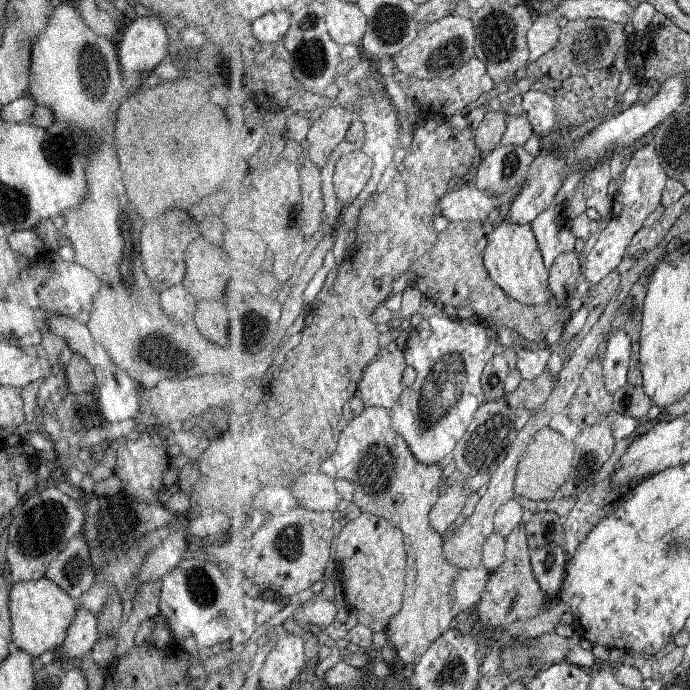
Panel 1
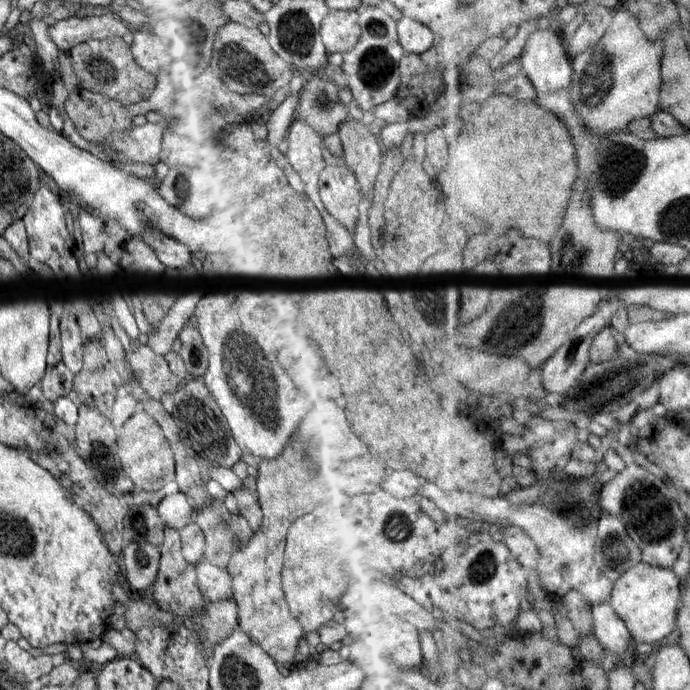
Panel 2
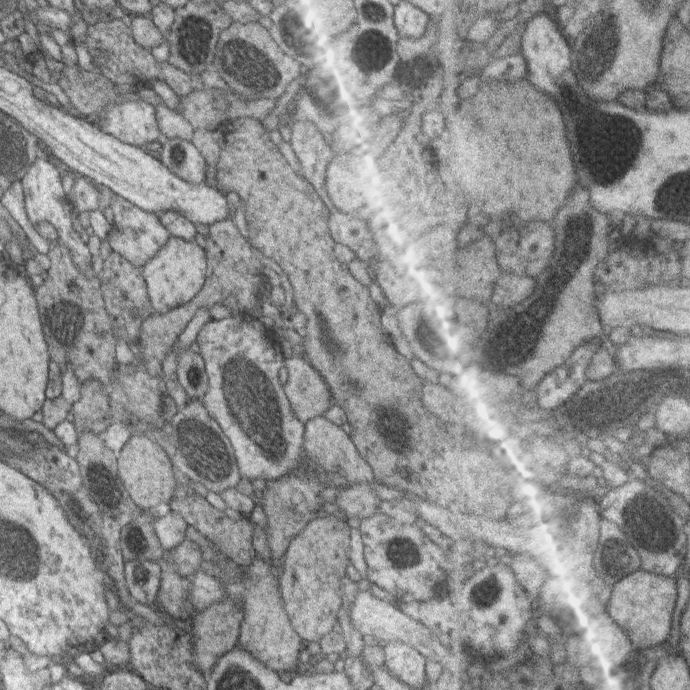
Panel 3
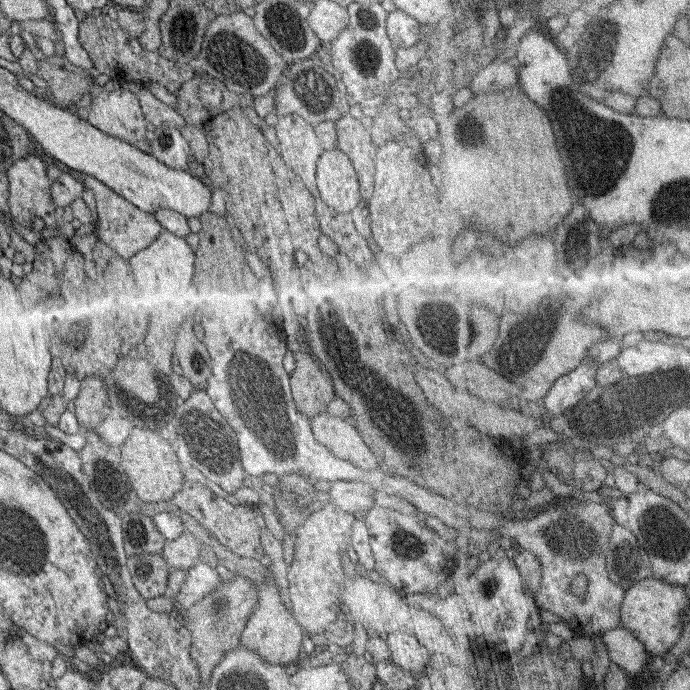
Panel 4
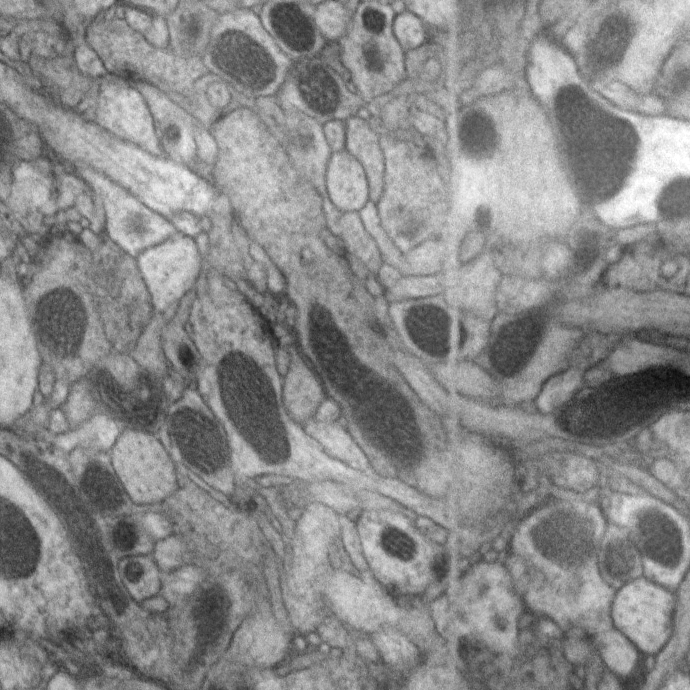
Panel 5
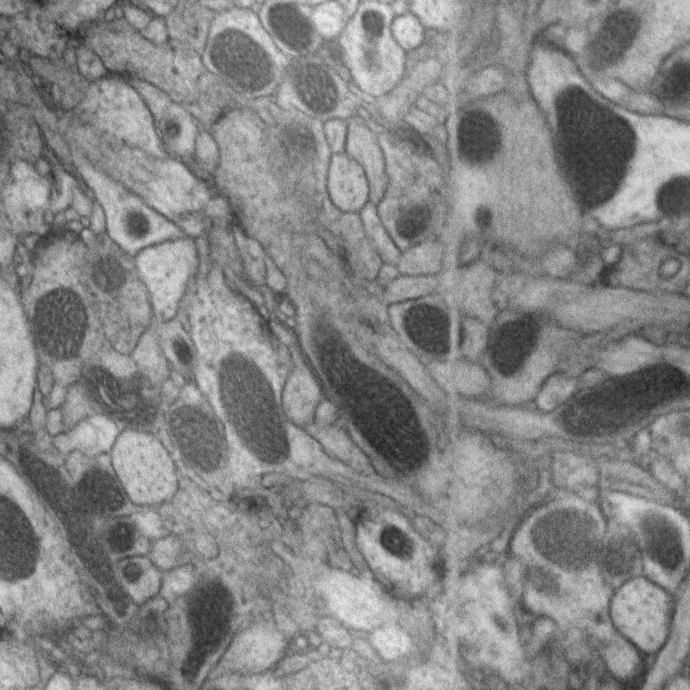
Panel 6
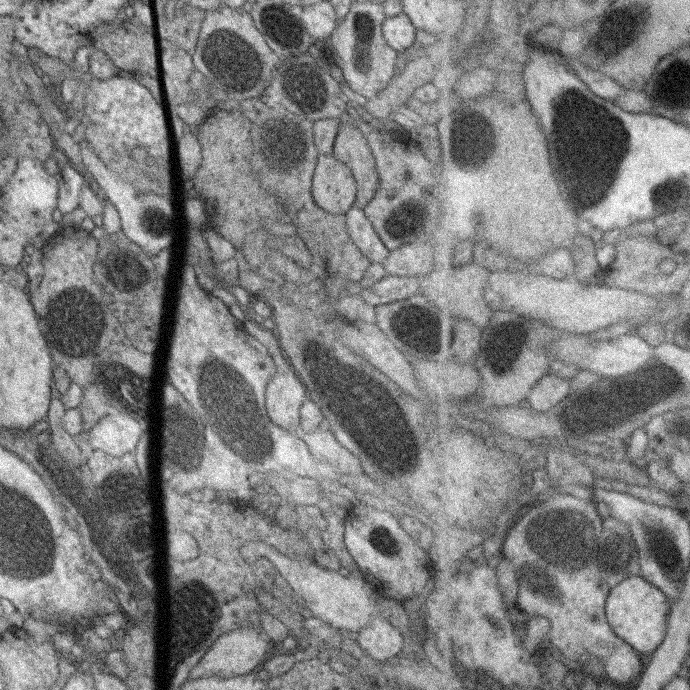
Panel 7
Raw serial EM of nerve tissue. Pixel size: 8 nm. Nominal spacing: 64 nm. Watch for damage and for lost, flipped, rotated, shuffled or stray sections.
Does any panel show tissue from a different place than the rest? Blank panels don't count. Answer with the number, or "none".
none

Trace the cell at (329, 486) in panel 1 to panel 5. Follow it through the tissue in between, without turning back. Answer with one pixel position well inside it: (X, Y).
(338, 496)

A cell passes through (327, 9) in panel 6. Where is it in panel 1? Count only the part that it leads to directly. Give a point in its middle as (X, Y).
(346, 25)

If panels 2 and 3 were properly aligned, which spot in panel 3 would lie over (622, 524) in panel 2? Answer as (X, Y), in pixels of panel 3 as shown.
(621, 535)

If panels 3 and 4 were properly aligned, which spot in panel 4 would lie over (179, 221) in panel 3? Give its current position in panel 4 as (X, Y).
(168, 214)

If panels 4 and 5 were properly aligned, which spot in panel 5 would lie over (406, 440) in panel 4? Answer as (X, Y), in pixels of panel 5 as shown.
(398, 440)

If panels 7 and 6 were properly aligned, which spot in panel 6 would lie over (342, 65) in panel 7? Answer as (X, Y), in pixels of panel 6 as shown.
(350, 65)

